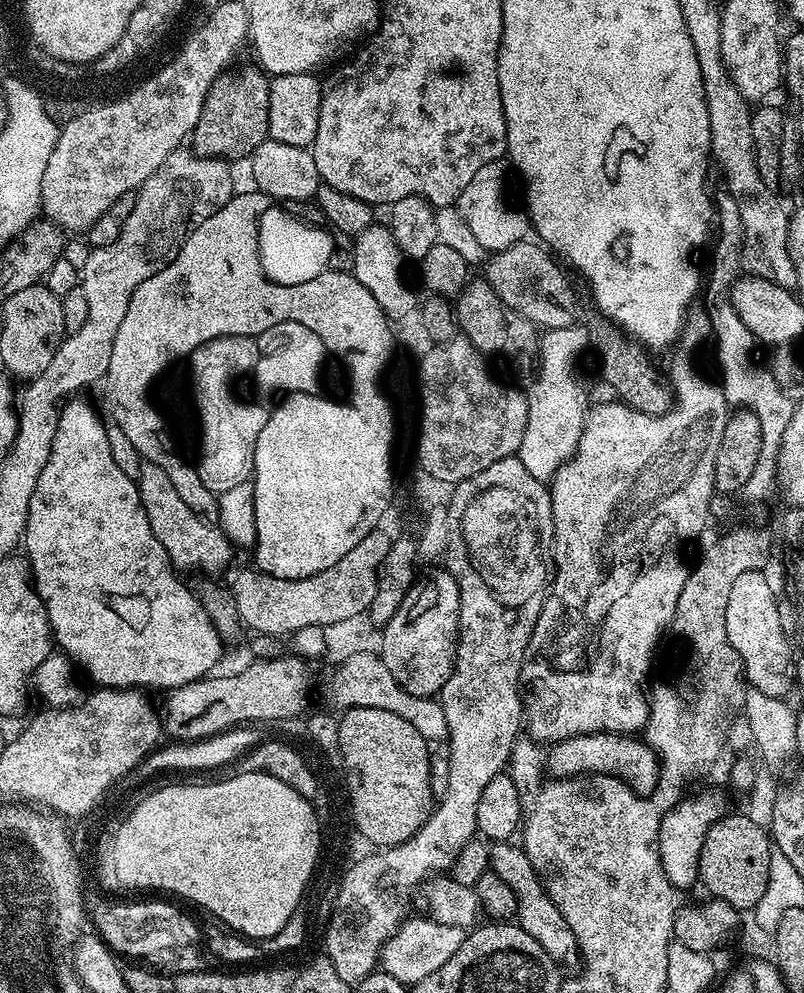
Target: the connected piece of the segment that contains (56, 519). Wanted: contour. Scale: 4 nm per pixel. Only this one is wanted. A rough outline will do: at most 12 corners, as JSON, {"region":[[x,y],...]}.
{"region":[[84,398],[23,551],[59,651],[181,688],[226,651]]}

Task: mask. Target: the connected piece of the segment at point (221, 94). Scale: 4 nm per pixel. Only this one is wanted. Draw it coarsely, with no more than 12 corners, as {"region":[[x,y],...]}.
{"region":[[237,67],[210,86],[190,134],[235,162],[269,139],[269,77]]}

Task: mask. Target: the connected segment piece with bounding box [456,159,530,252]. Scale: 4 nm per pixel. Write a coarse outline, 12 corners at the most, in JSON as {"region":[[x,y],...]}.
{"region":[[488,162],[456,203],[488,252],[525,239],[530,221],[506,200],[507,163]]}

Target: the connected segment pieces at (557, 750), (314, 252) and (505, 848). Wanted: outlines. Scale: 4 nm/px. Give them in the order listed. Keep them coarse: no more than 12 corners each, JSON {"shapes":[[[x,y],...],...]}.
{"shapes":[[[626,734],[557,741],[553,779],[617,776],[640,796],[660,781],[655,749]],[[269,206],[259,222],[268,280],[327,271],[333,233]],[[493,843],[488,863],[514,890],[520,928],[557,964],[580,949],[523,847]]]}

